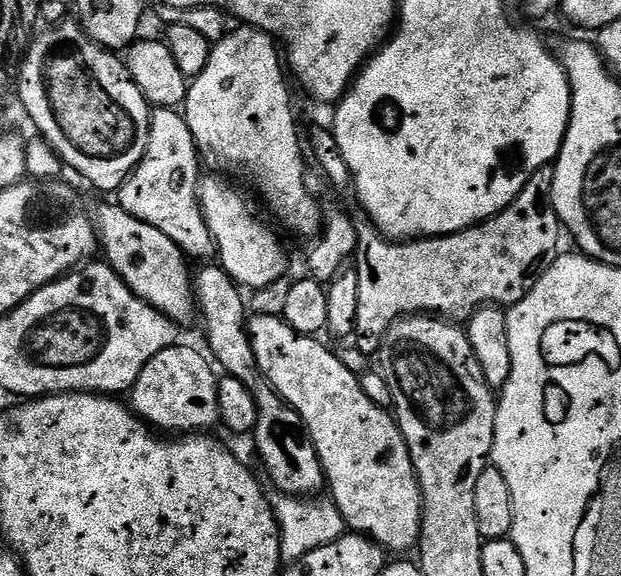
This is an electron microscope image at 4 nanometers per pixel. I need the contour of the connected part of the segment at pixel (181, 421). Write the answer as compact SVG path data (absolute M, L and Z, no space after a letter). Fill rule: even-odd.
M180 347L167 348L150 358L136 380L136 385L130 390L130 404L141 420L153 429L161 428L156 429L161 433L200 434L208 430L204 428L220 424L218 376L217 373L212 373L213 365L203 351L200 353L192 348Z

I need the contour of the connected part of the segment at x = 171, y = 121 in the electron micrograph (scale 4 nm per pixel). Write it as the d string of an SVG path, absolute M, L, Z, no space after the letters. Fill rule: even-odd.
M153 107L144 160L125 180L118 193L120 207L134 218L162 230L162 234L173 240L188 258L211 257L216 250L214 238L204 221L204 211L200 209L200 163L200 149L183 115L174 108Z

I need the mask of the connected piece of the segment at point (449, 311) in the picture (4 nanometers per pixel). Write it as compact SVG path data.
M552 164L542 166L536 173L526 182L526 186L514 198L514 202L508 205L483 224L476 224L472 228L467 228L461 232L455 232L452 236L433 236L431 238L413 238L407 242L393 242L391 239L385 238L380 231L377 230L375 224L367 218L356 220L356 250L354 253L354 267L358 274L358 318L356 319L356 331L354 333L354 347L361 357L372 356L380 348L380 343L385 343L388 336L388 327L395 324L397 320L409 314L439 314L441 317L447 318L452 322L467 322L472 319L472 313L481 306L511 306L517 304L522 298L526 298L526 294L540 281L540 276L545 272L556 259L560 244L560 232L562 236L562 225L558 214L552 205L552 183L554 182L555 167Z

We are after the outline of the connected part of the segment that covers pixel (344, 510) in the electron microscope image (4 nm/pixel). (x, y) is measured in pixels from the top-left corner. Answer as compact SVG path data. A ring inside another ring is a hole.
M253 315L248 320L248 336L252 339L254 358L256 359L257 366L260 367L260 373L272 383L272 387L276 389L277 396L285 400L302 418L304 431L308 433L308 437L310 437L312 444L316 447L320 464L324 468L327 491L332 491L333 501L331 500L331 503L334 505L336 511L342 514L345 525L353 533L367 536L368 539L379 544L381 548L387 550L389 553L408 552L411 548L413 551L420 543L420 527L422 526L422 518L424 517L424 493L420 491L420 479L416 476L414 462L410 458L410 450L406 446L406 438L400 433L400 425L396 423L395 415L391 411L379 408L366 396L366 391L360 385L360 376L348 370L332 348L330 350L326 345L319 344L319 339L316 336L303 336L301 332L295 332L281 317Z

